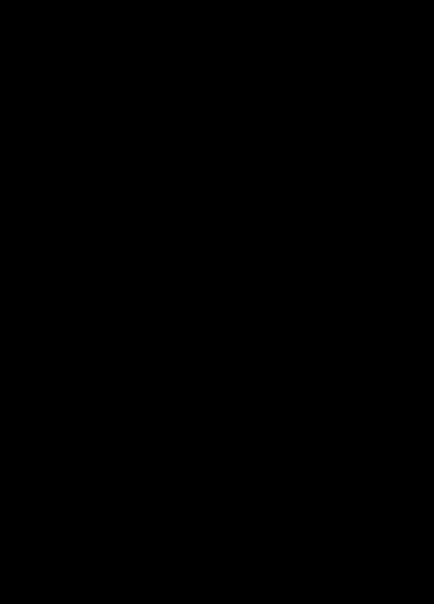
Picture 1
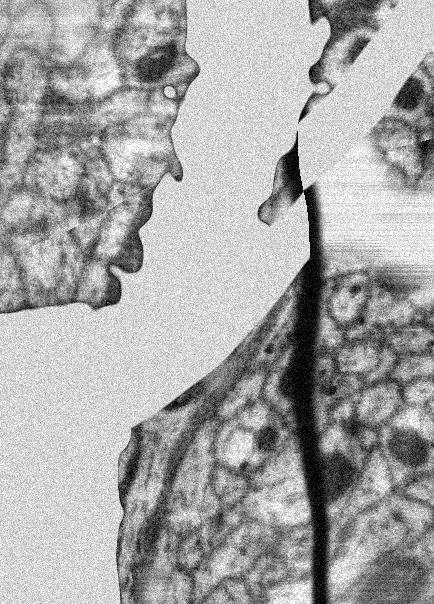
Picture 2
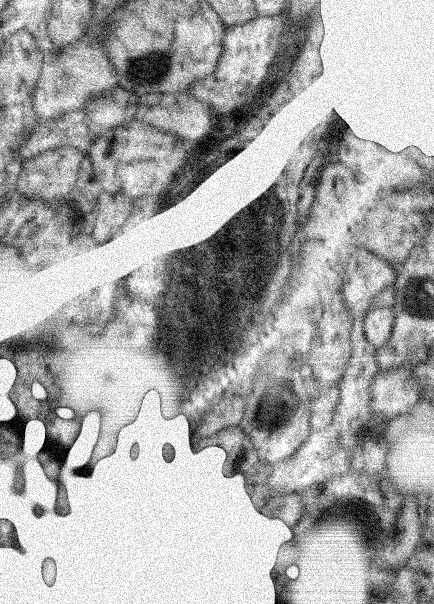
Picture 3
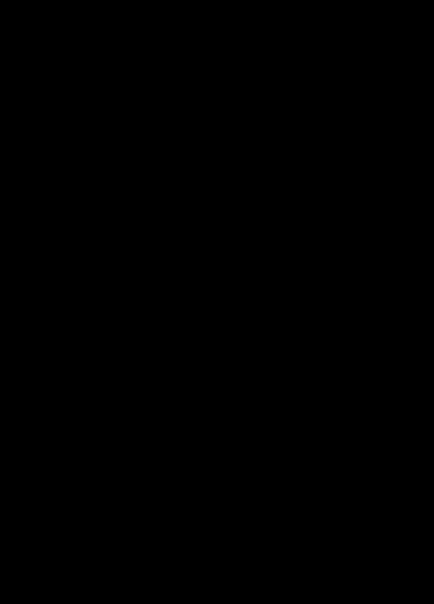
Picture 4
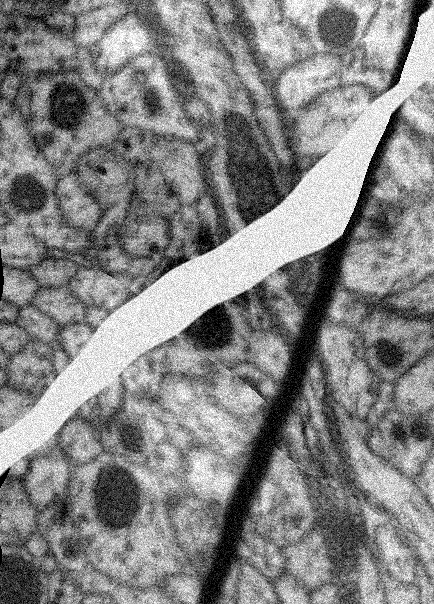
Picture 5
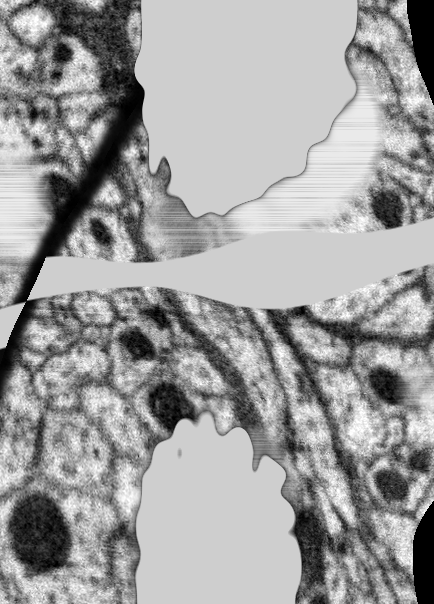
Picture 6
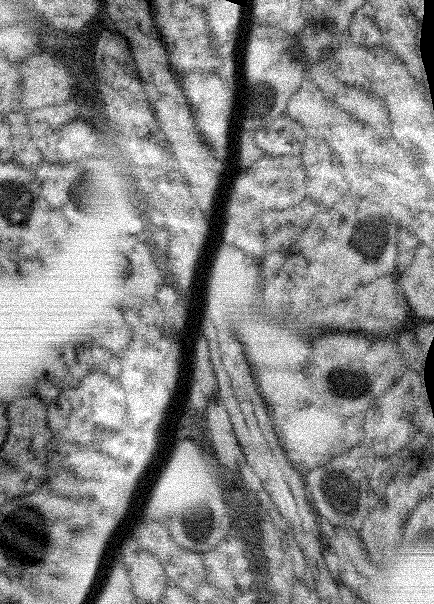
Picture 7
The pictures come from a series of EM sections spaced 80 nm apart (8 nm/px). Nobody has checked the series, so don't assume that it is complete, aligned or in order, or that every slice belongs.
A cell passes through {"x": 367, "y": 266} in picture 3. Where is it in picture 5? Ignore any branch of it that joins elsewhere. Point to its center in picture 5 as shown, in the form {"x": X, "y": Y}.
{"x": 108, "y": 172}

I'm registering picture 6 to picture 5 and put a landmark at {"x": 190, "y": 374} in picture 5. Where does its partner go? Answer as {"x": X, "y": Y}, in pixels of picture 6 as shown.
{"x": 89, "y": 369}

